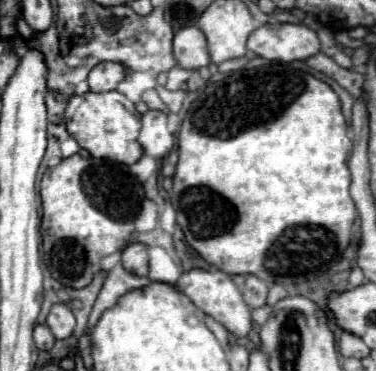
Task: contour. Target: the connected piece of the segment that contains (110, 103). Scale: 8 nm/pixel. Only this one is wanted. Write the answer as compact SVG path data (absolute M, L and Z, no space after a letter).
M85 92L81 96L71 96L65 108L65 126L77 144L95 158L105 158L119 164L135 164L143 156L143 148L137 144L141 130L139 112L135 110L135 104L121 92Z

